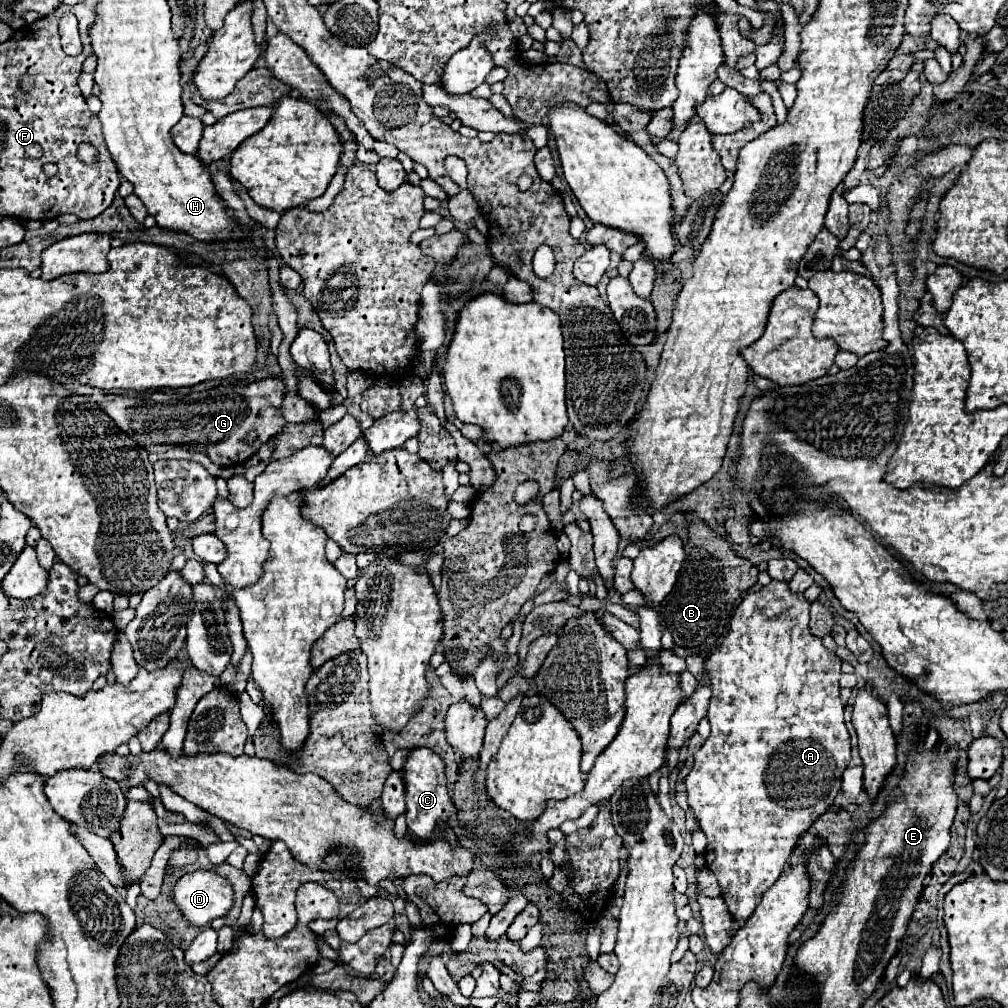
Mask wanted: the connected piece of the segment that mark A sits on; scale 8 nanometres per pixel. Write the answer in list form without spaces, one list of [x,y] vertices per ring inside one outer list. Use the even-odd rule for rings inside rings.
[[[771,579],[769,585],[763,585],[757,593],[747,593],[743,597],[743,601],[739,603],[739,607],[735,609],[735,615],[729,623],[729,633],[725,635],[721,649],[717,649],[709,661],[705,663],[709,677],[711,677],[711,687],[713,687],[713,697],[709,703],[709,711],[707,711],[707,719],[711,723],[711,735],[709,739],[701,745],[701,749],[695,753],[695,763],[691,773],[685,777],[685,787],[687,787],[687,803],[691,807],[691,811],[695,813],[697,823],[701,825],[705,837],[707,837],[707,849],[705,849],[705,861],[707,861],[707,869],[711,873],[715,873],[715,877],[719,879],[719,887],[721,887],[721,897],[727,903],[727,909],[731,911],[733,919],[737,919],[739,923],[747,921],[755,907],[761,901],[761,895],[779,879],[783,865],[787,863],[787,857],[791,853],[791,849],[797,843],[797,837],[803,835],[805,831],[809,831],[809,827],[813,825],[813,821],[827,811],[827,807],[835,801],[835,795],[841,789],[841,775],[845,771],[845,767],[851,761],[851,737],[849,731],[845,727],[843,721],[843,703],[839,697],[839,677],[841,677],[841,661],[837,659],[835,653],[827,651],[821,643],[819,637],[813,637],[813,633],[809,633],[809,607],[811,603],[805,599],[803,593],[793,593],[789,589],[787,581],[777,581]],[[769,783],[789,783],[797,787],[797,791],[801,793],[801,783],[803,783],[803,807],[785,807],[781,805],[781,801],[773,799],[769,793]]]

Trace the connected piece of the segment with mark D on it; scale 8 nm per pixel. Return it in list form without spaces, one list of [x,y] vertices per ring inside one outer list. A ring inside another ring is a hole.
[[[199,869],[175,881],[173,901],[191,925],[205,927],[213,919],[229,913],[233,905],[233,887],[225,877]]]

